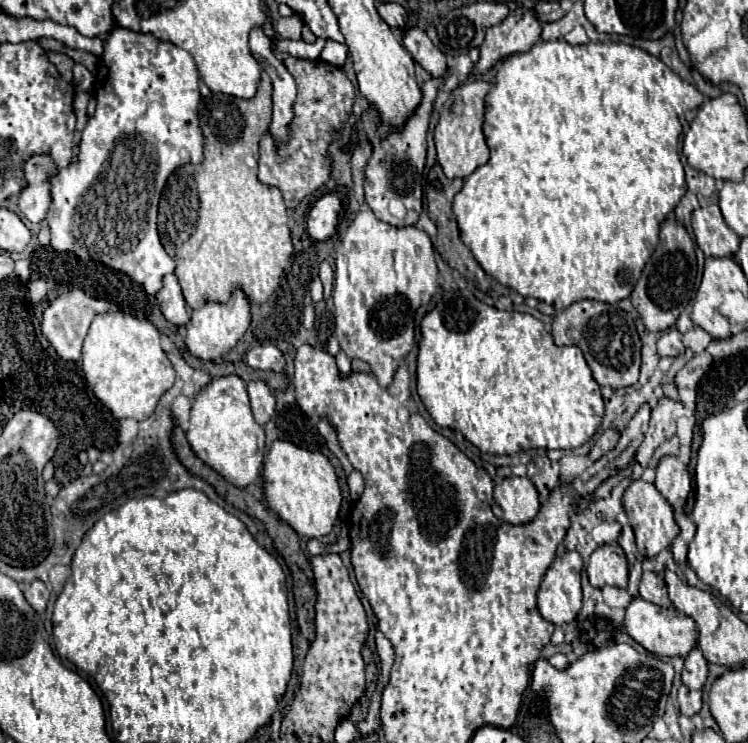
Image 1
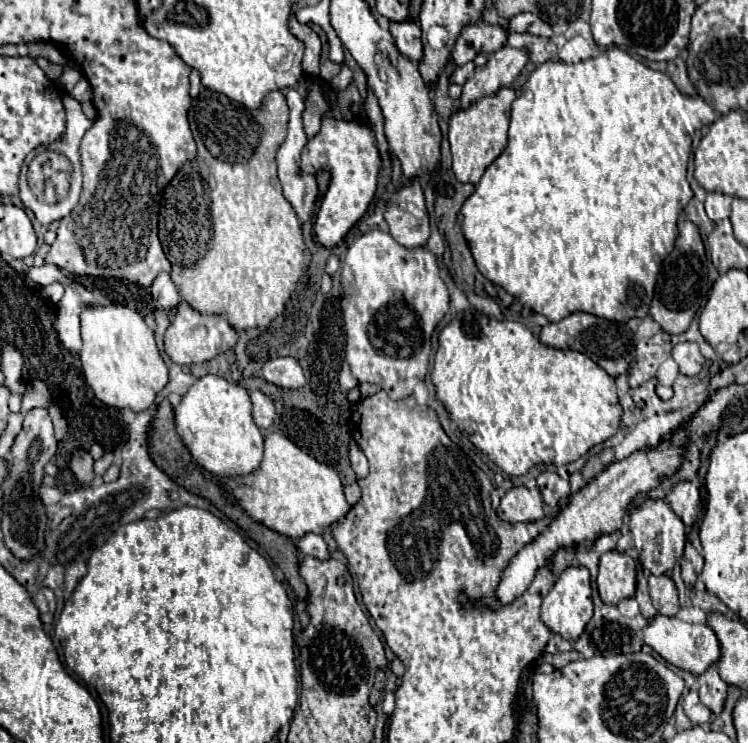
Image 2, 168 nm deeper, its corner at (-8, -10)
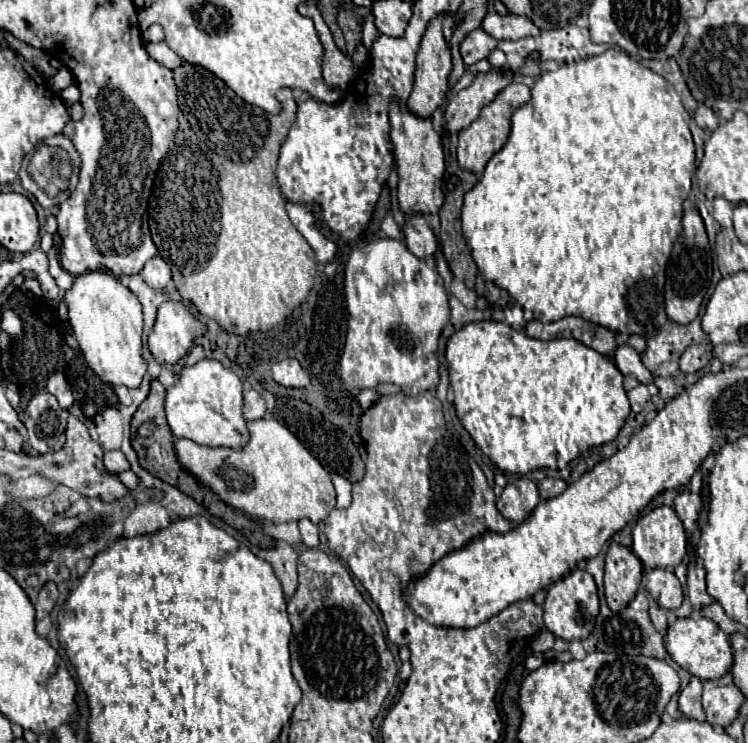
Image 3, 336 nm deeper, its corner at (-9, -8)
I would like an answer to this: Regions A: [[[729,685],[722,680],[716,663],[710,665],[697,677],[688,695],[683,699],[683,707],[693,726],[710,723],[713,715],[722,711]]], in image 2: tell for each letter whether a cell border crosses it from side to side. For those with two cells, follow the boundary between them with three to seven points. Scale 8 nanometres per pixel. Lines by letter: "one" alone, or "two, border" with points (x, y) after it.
A: two, border (695, 685), (699, 699), (712, 715)

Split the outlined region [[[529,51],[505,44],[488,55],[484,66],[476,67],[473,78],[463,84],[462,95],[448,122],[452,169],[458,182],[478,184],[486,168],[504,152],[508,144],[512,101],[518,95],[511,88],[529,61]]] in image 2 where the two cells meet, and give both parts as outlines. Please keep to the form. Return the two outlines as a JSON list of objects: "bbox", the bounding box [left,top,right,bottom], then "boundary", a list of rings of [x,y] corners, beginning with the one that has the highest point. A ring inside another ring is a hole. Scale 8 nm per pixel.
[{"bbox":[458,44,529,108],"boundary":[[[505,44],[488,55],[484,66],[476,67],[473,78],[463,84],[458,107],[467,108],[476,99],[494,95],[500,88],[512,86],[529,61],[529,51]]]},{"bbox":[448,87,518,184],"boundary":[[[503,87],[494,95],[476,99],[467,108],[456,107],[448,122],[452,169],[458,182],[478,184],[486,168],[504,152],[508,144],[512,101],[518,95],[515,89]]]}]

